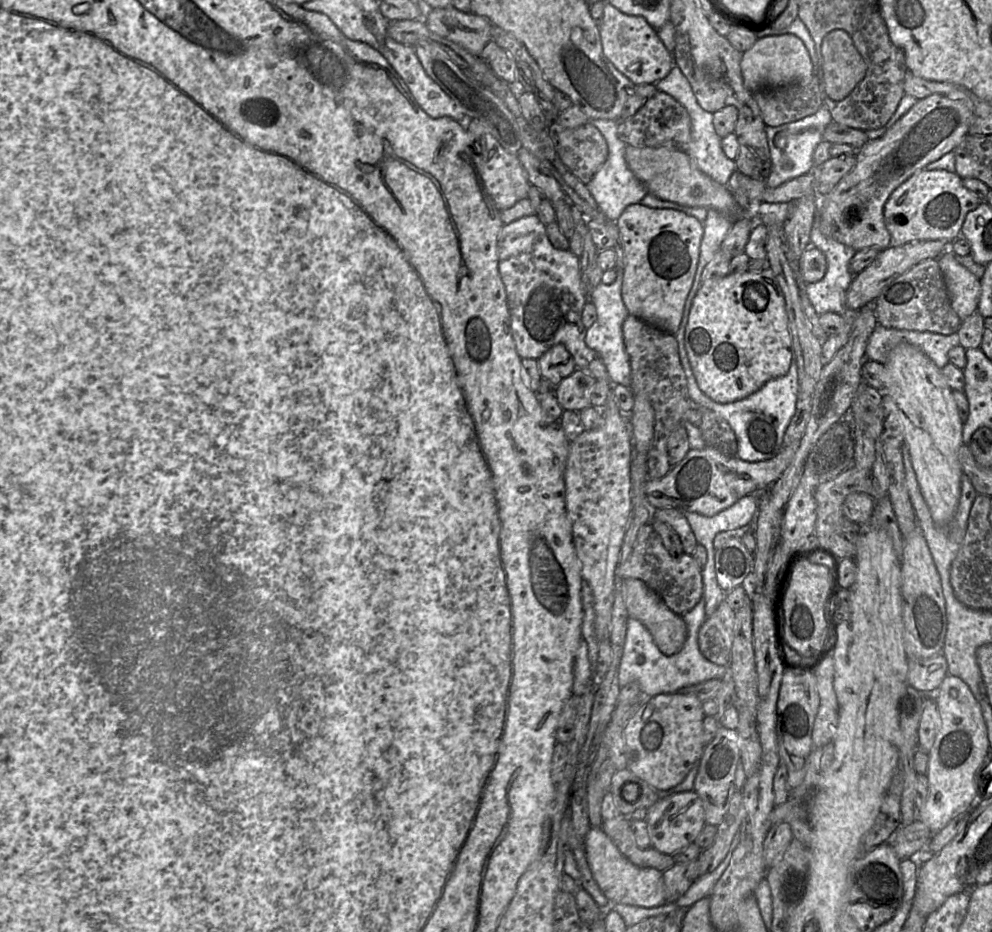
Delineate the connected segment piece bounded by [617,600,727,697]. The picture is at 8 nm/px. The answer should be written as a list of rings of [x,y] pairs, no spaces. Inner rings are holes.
[[[705,601],[700,602],[682,616],[687,625],[688,636],[683,648],[674,655],[664,655],[657,647],[647,628],[637,619],[628,618],[623,653],[618,666],[618,684],[621,687],[637,682],[644,696],[674,693],[680,689],[710,679],[722,679],[727,666],[707,660],[699,649],[698,632],[706,619]]]

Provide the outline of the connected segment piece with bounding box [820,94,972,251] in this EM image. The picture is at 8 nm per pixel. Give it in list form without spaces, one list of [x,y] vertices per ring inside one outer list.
[[[932,94],[918,100],[910,110],[889,128],[881,137],[868,140],[855,154],[856,163],[837,185],[826,195],[820,196],[820,230],[846,246],[860,251],[866,248],[884,250],[891,245],[891,235],[884,222],[884,206],[891,193],[919,170],[953,151],[969,134],[972,112],[970,103],[963,99]]]

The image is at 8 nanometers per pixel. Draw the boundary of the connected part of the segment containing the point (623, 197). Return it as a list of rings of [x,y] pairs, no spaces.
[[[593,119],[589,121],[605,138],[608,146],[608,157],[586,186],[605,216],[611,221],[616,221],[627,206],[640,203],[648,191],[634,176],[626,163],[626,144],[617,136],[618,121],[609,119]]]

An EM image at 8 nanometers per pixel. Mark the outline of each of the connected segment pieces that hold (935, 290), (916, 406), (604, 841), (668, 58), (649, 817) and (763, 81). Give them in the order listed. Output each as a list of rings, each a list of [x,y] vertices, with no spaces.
[[[937,259],[923,260],[889,282],[875,300],[875,316],[877,323],[885,328],[932,332],[942,335],[956,333],[962,322],[951,306],[944,276]]]
[[[900,343],[893,348],[884,363],[884,390],[897,408],[897,419],[901,425],[904,443],[908,446],[910,460],[914,469],[922,496],[929,508],[937,527],[948,524],[957,511],[961,497],[962,467],[958,460],[958,451],[962,444],[963,422],[955,404],[952,389],[945,381],[941,369],[920,349],[908,343]]]
[[[591,827],[584,838],[584,851],[592,877],[610,904],[652,908],[666,902],[663,872],[639,867],[627,859],[600,827]]]
[[[604,1],[603,16],[598,27],[604,55],[635,85],[656,84],[675,65],[673,54],[666,49],[657,30],[642,16],[624,14],[608,1]]]
[[[694,790],[660,798],[648,809],[645,820],[648,823],[651,847],[669,855],[693,843],[706,824],[703,801]]]
[[[793,34],[772,35],[758,38],[755,44],[742,54],[741,74],[745,88],[751,93],[788,85],[807,85],[813,78],[813,65],[807,48]]]

